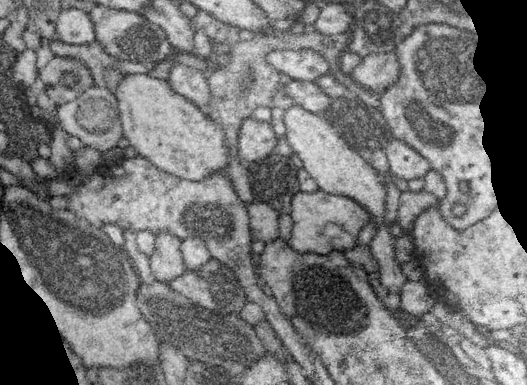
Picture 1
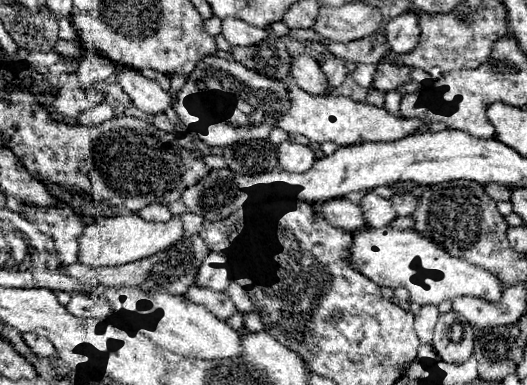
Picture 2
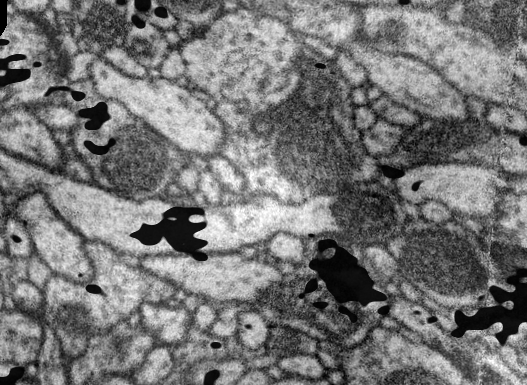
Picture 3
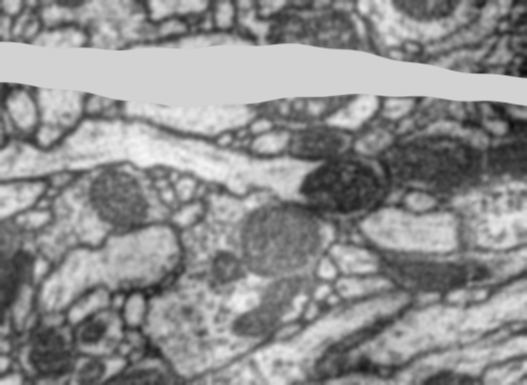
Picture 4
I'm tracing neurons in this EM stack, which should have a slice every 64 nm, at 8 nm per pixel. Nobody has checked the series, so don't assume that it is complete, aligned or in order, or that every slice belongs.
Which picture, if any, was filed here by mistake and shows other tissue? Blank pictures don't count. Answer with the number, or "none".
none

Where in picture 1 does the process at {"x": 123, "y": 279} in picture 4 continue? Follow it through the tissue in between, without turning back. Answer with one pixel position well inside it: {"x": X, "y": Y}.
{"x": 172, "y": 133}

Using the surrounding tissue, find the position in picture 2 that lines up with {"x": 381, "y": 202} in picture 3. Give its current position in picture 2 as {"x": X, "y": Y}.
{"x": 203, "y": 206}

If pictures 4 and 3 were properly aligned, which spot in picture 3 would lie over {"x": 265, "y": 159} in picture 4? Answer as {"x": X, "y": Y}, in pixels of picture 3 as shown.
{"x": 291, "y": 234}

